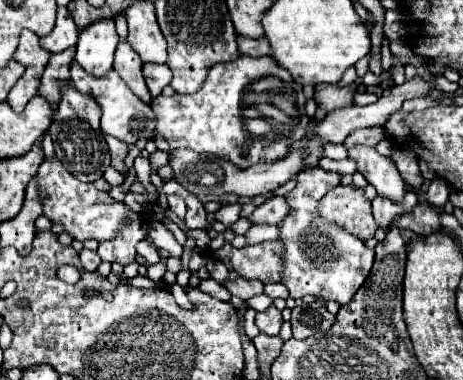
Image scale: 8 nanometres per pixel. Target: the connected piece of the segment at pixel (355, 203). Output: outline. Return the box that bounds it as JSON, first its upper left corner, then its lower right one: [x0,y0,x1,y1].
[319,185,377,241]

